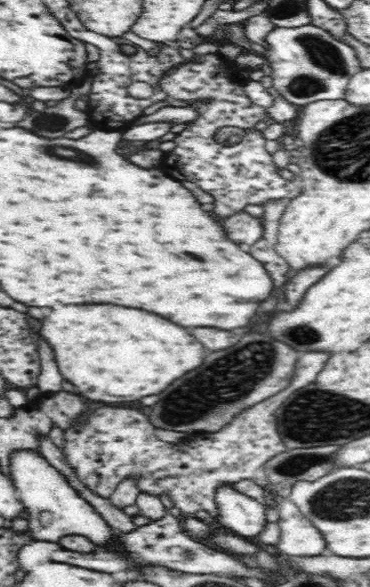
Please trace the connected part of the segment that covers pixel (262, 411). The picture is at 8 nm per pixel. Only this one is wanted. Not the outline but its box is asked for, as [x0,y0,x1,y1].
[62,352,327,518]

